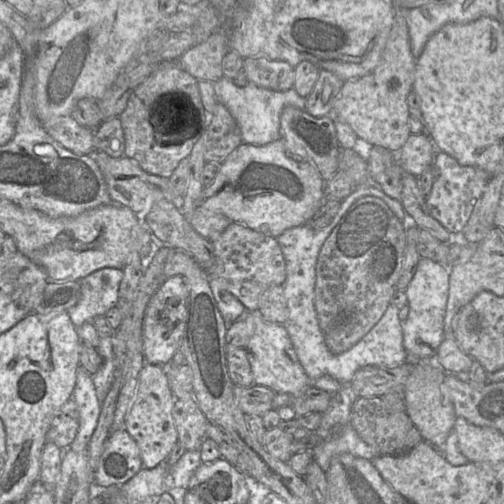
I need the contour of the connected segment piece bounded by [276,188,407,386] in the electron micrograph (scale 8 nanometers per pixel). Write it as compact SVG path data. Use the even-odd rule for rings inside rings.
M356 188L350 195L348 195L341 201L340 207L337 213L333 216L331 222L326 227L320 230L315 230L309 224L304 224L289 228L276 238L282 250L286 264L286 279L282 286L284 296L287 300L288 318L285 321L284 326L288 332L288 335L296 352L297 358L311 381L321 376L328 375L339 381L343 386L347 386L351 382L354 374L360 368L363 368L365 366L376 366L380 368L389 369L398 367L407 362L407 353L403 346L403 322L400 321L398 316L399 309L392 304L389 304L389 306L387 307L383 316L380 318L377 324L359 342L357 342L348 351L338 355L332 354L327 348L323 333L319 326L319 321L314 305L316 264L319 252L324 241L330 235L333 228L338 224L343 215L350 208L350 206L361 197L365 196L360 195L360 188Z

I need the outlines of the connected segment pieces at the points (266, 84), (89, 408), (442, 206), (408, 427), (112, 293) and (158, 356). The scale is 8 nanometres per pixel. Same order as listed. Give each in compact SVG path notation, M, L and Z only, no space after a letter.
M253 57L243 59L242 71L246 74L248 83L268 90L283 92L293 88L294 68L287 62Z
M81 364L76 370L76 383L72 399L78 406L79 428L75 439L68 448L75 452L81 452L87 449L96 429L102 406L96 396L92 376Z
M442 151L435 154L432 170L433 184L425 200L427 210L450 233L461 232L481 199L491 174L477 167L461 165Z
M358 397L351 406L350 424L358 436L376 452L377 456L403 455L423 441L407 412L393 409L386 405L380 397Z
M105 267L81 279L81 296L68 314L76 328L93 322L96 316L105 314L117 306L118 291L123 278L120 268Z
M181 276L166 279L149 299L142 326L143 355L146 363L163 365L171 361L181 345L188 320L188 290Z

